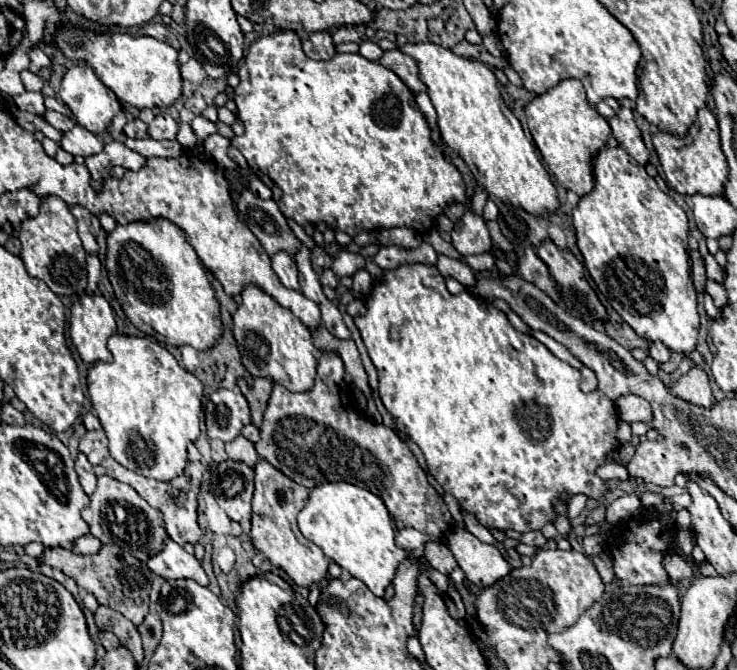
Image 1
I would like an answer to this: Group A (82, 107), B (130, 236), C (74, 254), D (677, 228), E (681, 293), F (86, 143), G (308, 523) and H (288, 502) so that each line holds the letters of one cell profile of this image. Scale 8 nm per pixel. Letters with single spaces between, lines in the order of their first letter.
A
B
C
D E
F
G
H

